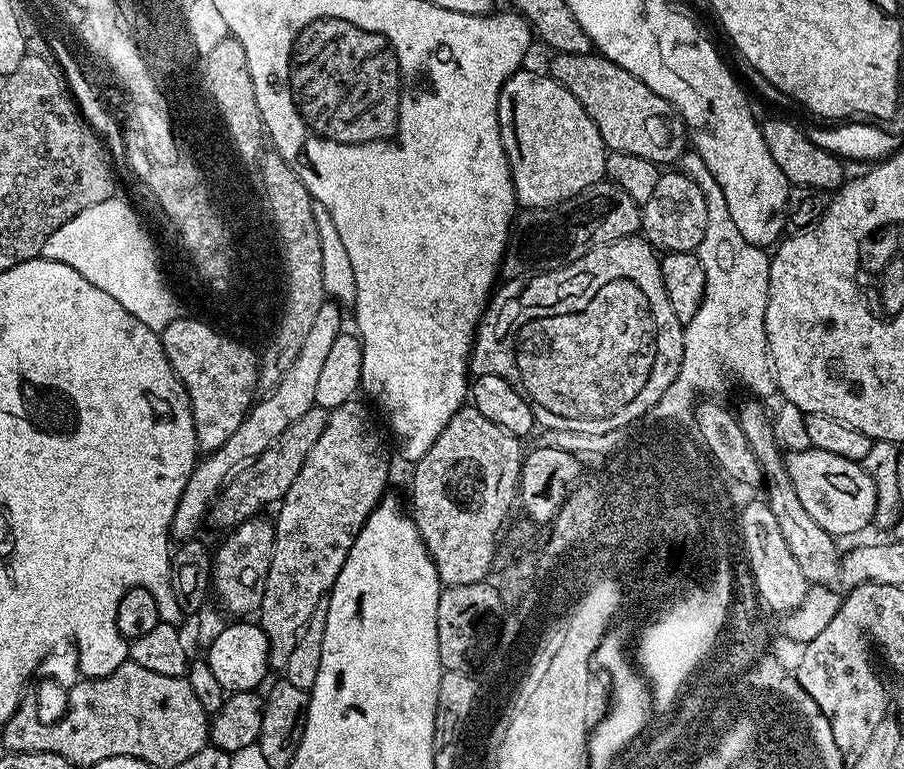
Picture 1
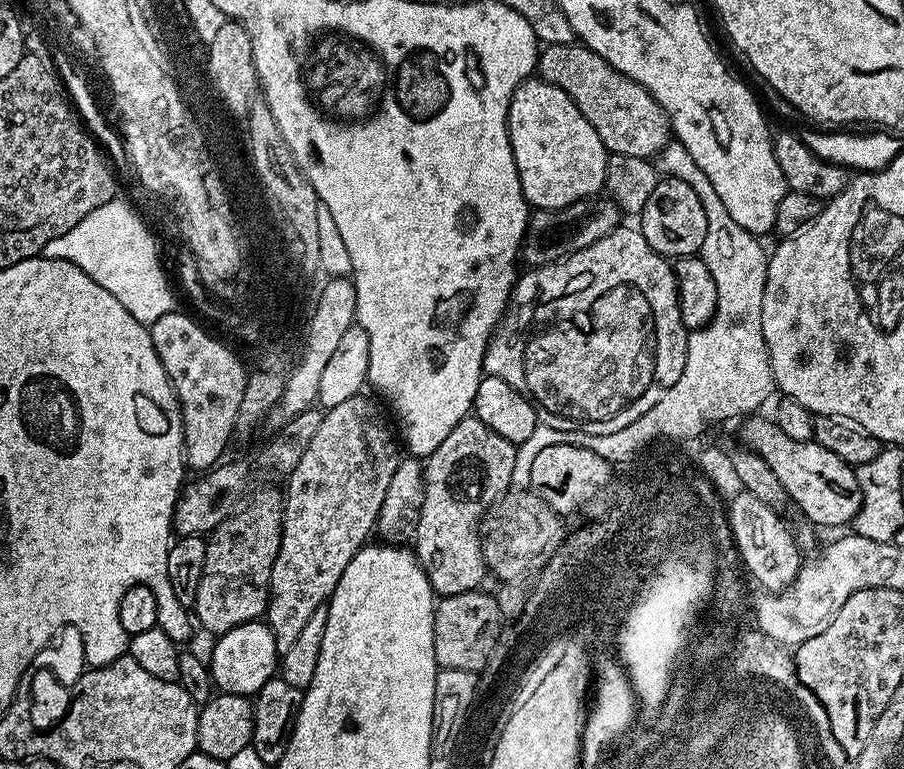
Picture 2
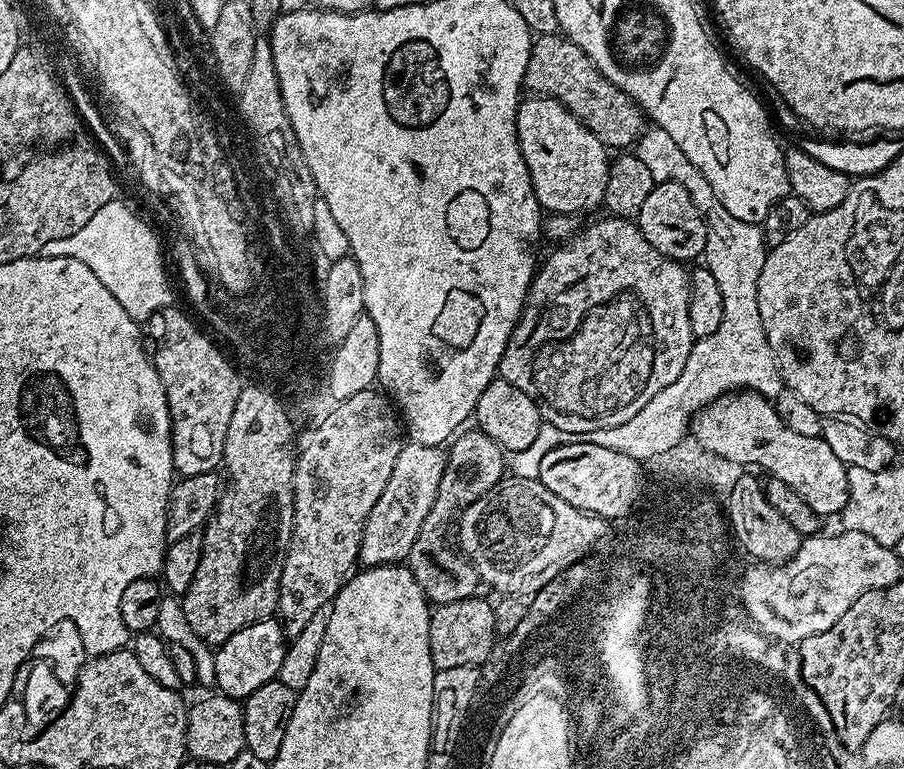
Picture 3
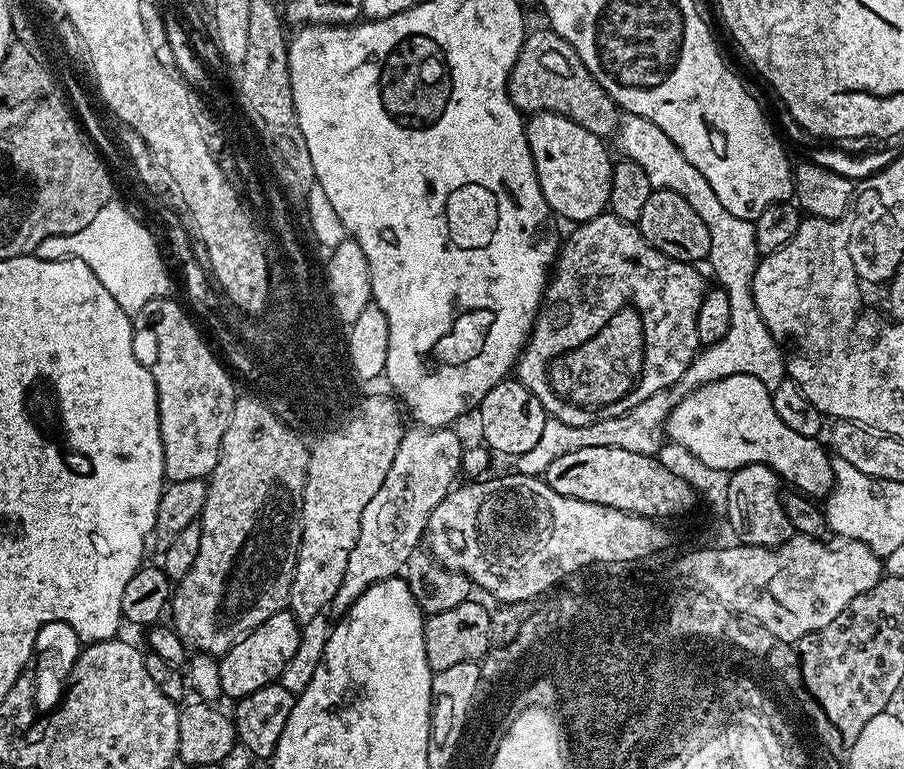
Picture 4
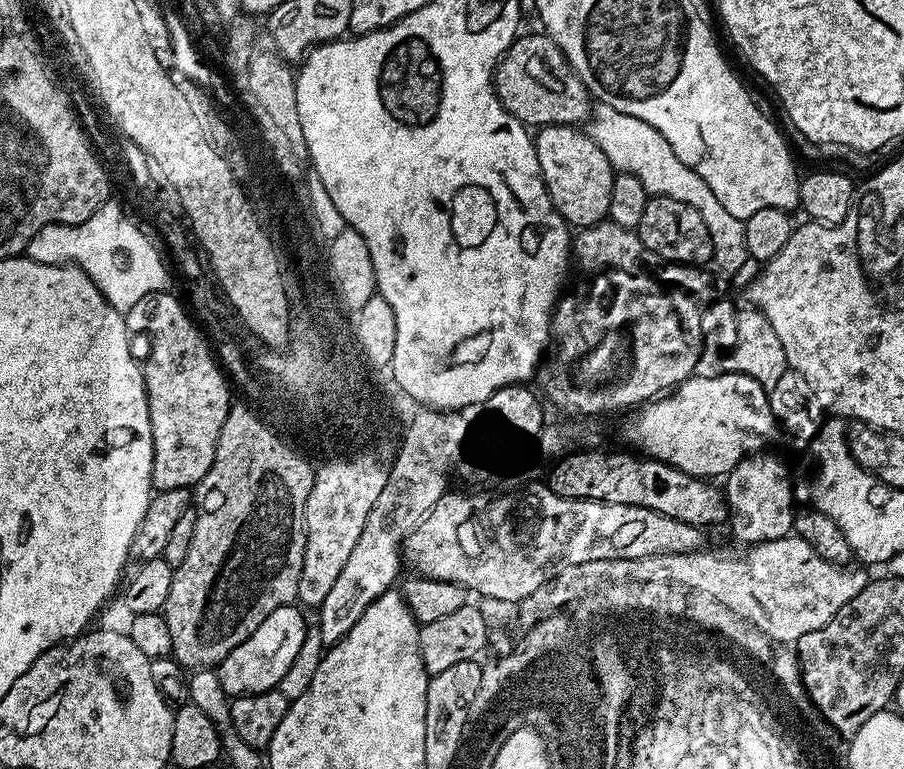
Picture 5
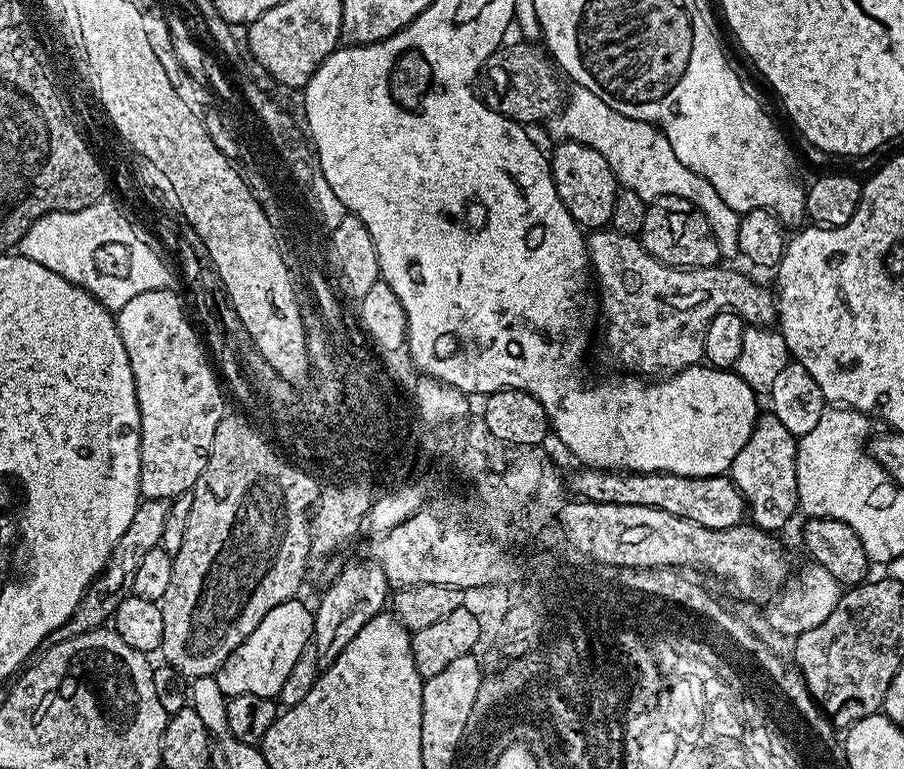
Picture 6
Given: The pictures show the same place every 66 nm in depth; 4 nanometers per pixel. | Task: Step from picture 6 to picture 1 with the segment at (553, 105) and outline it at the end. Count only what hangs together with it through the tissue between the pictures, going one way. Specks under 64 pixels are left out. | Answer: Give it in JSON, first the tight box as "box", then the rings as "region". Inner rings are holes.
{"box":[551,52,690,166],"region":[[[557,52],[551,58],[552,79],[566,86],[566,90],[582,102],[582,110],[586,110],[594,126],[598,126],[598,134],[602,134],[608,152],[638,154],[638,158],[646,158],[658,166],[675,165],[684,155],[690,144],[690,133],[684,126],[684,119],[675,106],[654,94],[646,82],[634,78],[634,74],[622,70],[622,66],[610,62],[605,56],[592,52]]]}

